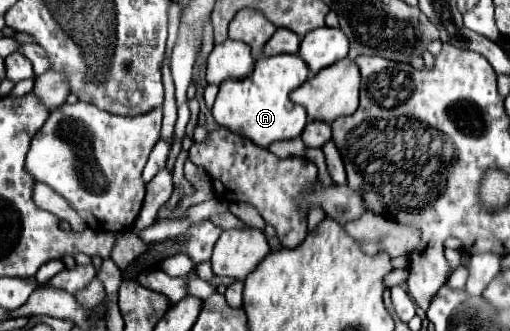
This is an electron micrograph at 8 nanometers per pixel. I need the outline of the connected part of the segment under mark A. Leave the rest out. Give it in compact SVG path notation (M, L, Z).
M274 55L260 57L250 77L240 81L224 81L214 101L212 115L222 127L250 139L260 147L268 147L274 141L296 139L302 135L308 123L306 109L290 101L290 91L300 87L310 75L308 65L298 55Z

